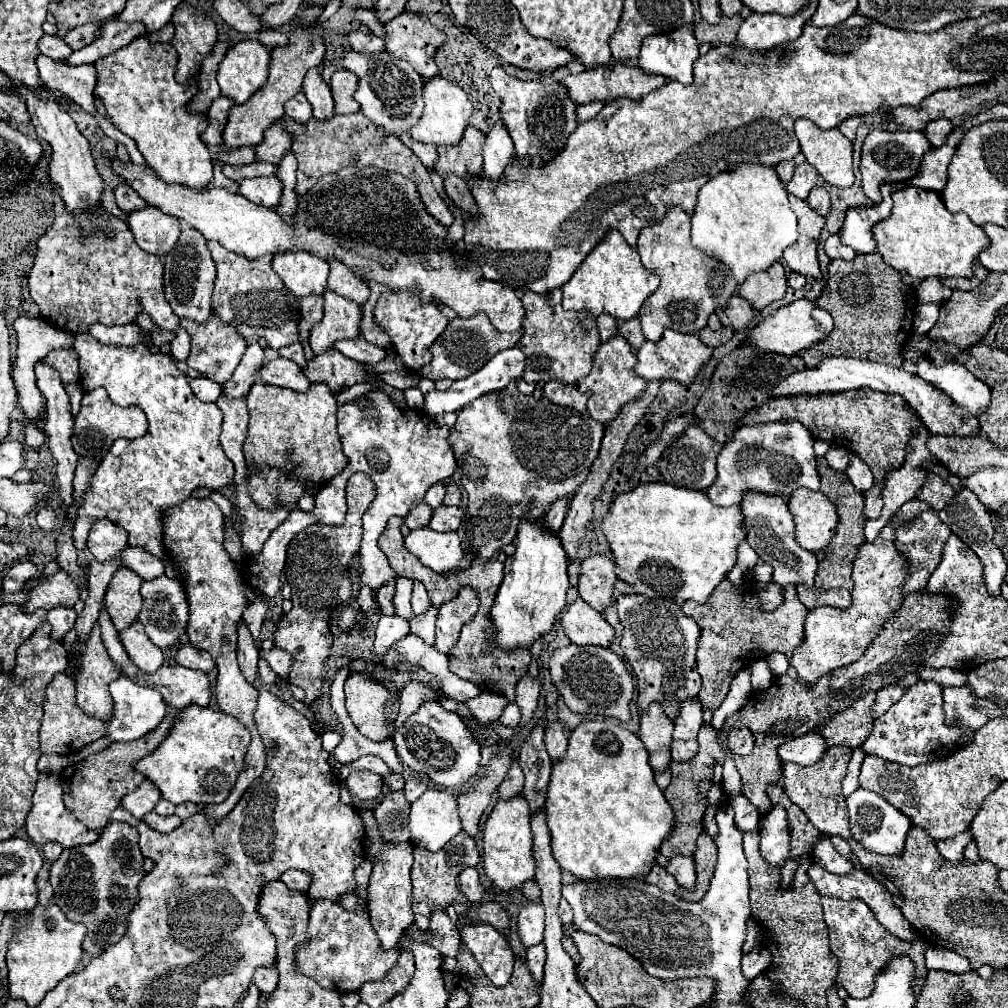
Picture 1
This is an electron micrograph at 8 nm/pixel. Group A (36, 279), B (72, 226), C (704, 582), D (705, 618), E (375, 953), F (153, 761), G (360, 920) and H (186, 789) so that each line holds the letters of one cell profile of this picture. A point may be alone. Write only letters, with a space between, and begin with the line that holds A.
A B
C
D
E G
F H

